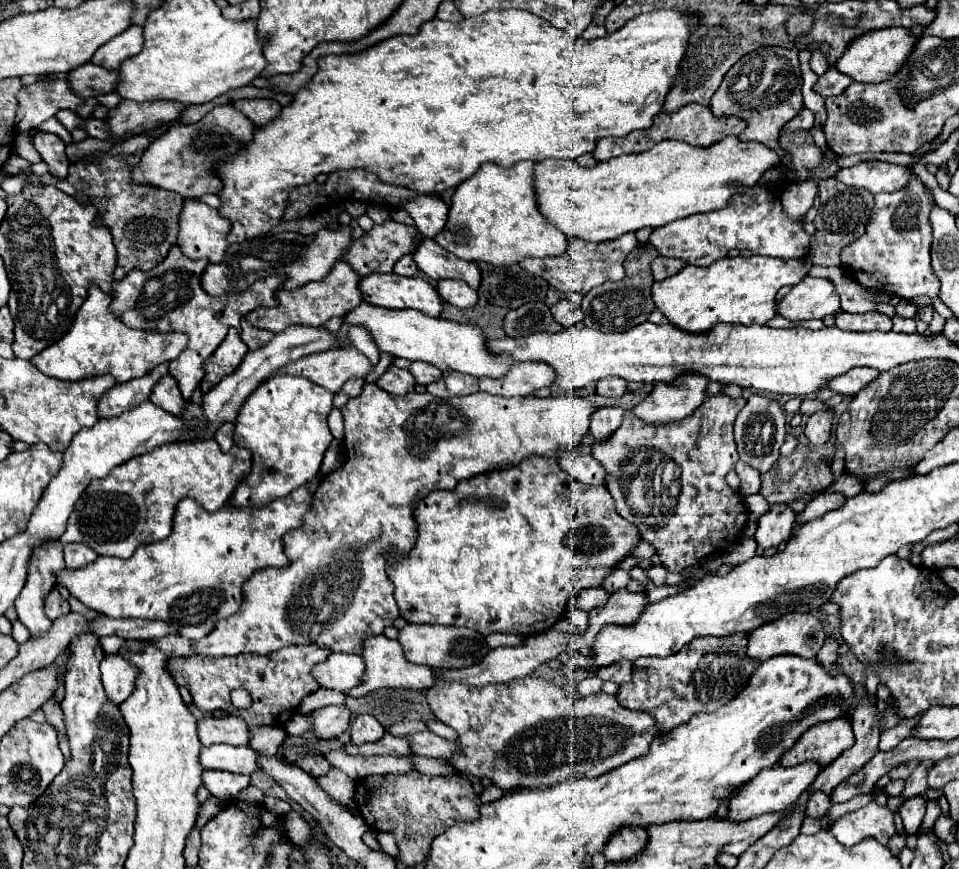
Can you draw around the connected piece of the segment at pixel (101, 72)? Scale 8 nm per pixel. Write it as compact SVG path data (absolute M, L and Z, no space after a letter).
M91 62L71 70L67 80L81 98L91 98L113 92L119 82L119 70L107 70Z

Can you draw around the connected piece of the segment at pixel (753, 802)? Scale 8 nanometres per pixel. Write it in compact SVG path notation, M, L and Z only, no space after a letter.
M797 764L797 766L791 766L791 768L775 766L775 768L763 770L761 774L757 774L751 782L741 786L741 790L737 790L731 796L729 810L727 810L727 820L743 822L743 820L749 820L749 818L757 818L761 814L781 812L781 810L789 808L791 804L795 804L799 794L815 780L817 774L819 774L817 764Z

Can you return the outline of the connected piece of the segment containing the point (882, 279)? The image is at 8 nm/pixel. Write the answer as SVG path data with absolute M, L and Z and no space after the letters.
M913 176L911 184L893 194L877 194L865 234L841 252L843 266L851 268L857 282L879 292L891 292L899 298L937 298L939 280L931 268L931 228L929 198L923 182Z

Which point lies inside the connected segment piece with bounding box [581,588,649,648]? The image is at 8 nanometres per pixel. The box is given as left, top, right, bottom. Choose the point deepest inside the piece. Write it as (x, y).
(623, 608)

